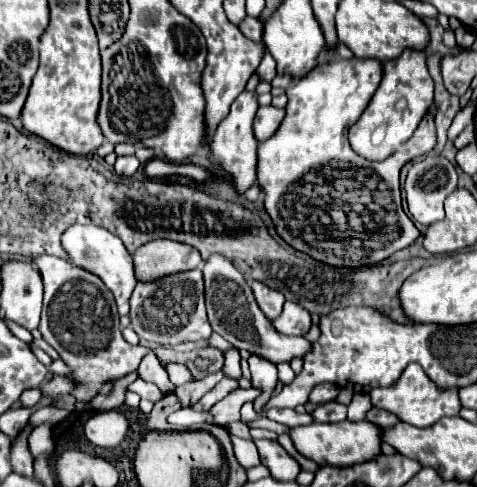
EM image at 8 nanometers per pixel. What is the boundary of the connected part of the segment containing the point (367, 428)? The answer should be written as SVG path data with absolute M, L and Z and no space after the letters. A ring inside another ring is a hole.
M342 421L342 423L312 423L304 427L292 429L290 437L296 445L296 449L316 461L318 465L336 465L336 467L348 467L354 463L364 463L376 455L380 455L380 443L382 443L382 429L370 421Z

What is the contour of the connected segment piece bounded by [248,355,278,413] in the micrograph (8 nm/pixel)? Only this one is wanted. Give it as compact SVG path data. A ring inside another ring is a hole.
M250 355L248 363L250 363L250 373L252 373L252 385L266 391L254 403L254 409L258 413L262 413L262 405L270 399L270 395L276 387L276 381L278 381L276 365L272 365L272 361L264 361L262 357L254 357L254 355Z

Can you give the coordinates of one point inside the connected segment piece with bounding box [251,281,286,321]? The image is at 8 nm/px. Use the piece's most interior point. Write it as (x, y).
(270, 301)

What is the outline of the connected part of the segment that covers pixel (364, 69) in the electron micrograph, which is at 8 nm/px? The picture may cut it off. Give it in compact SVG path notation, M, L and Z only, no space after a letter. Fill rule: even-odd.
M334 59L326 65L316 65L298 83L286 89L288 105L280 129L268 141L258 145L258 183L266 193L264 205L270 213L278 235L294 249L334 267L362 267L388 259L392 253L408 247L420 231L402 209L400 197L400 169L414 157L426 155L436 145L434 117L426 113L416 133L396 151L382 161L368 161L356 155L348 143L348 129L360 119L368 107L372 93L382 81L382 61L372 59Z

